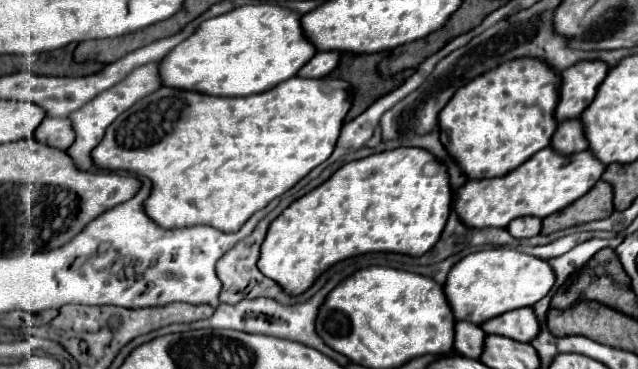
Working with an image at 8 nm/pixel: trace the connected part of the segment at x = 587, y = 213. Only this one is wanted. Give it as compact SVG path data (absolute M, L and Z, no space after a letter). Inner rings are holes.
M600 180L586 196L582 196L582 200L576 200L562 212L556 212L554 216L546 216L542 220L542 232L550 234L556 230L566 230L576 224L608 218L614 212L612 198L614 198L612 186Z

